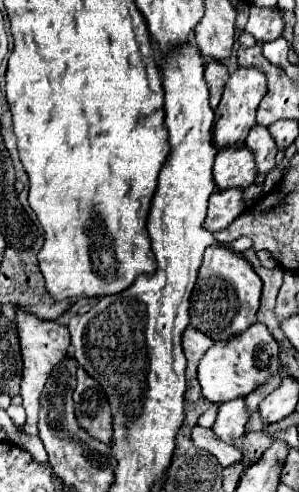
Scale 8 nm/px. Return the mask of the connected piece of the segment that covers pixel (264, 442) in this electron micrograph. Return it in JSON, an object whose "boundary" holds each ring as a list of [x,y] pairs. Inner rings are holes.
{"boundary":[[[245,431],[245,435],[235,441],[235,447],[241,449],[249,463],[255,463],[269,445],[271,437],[265,437],[261,431]]]}

